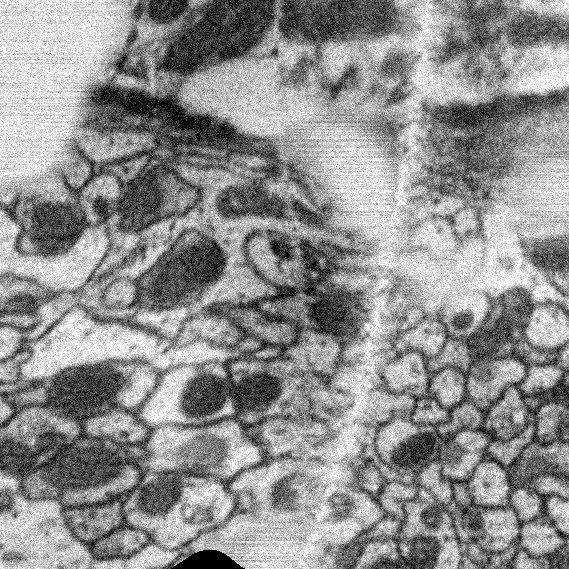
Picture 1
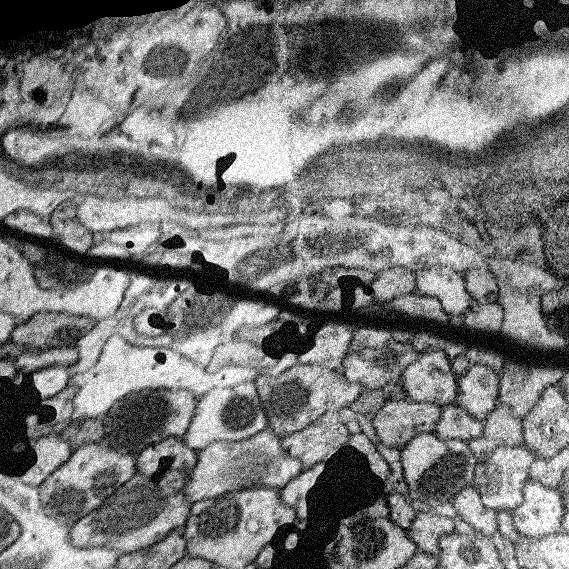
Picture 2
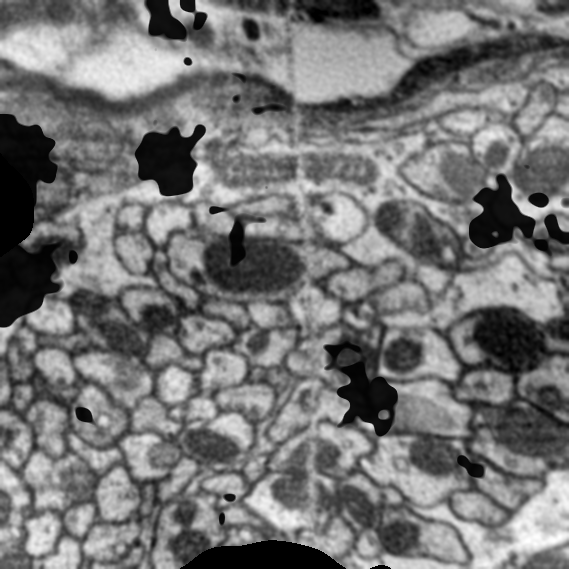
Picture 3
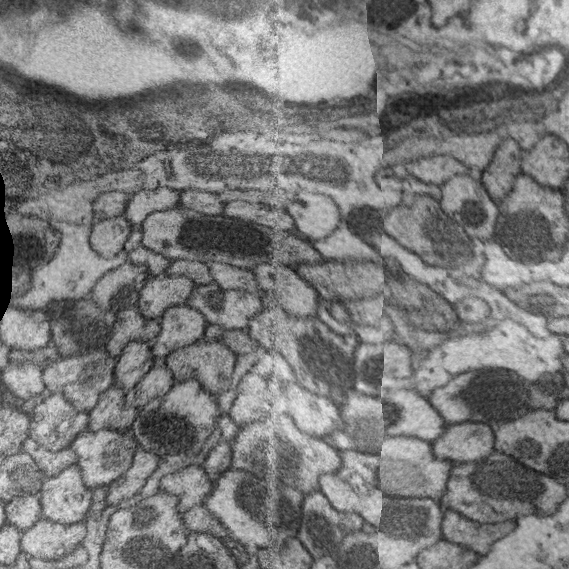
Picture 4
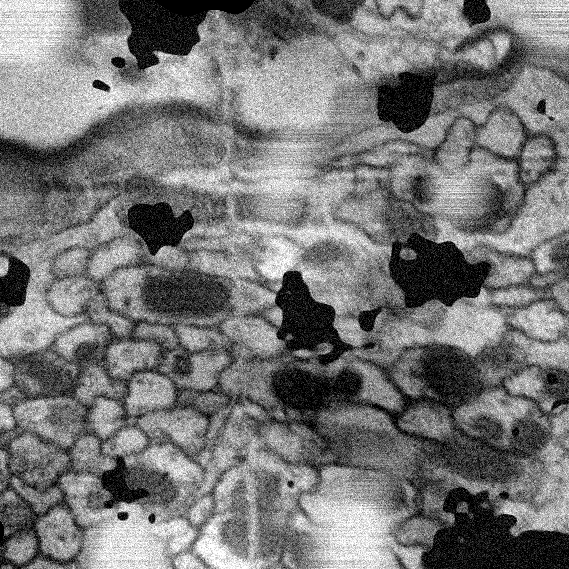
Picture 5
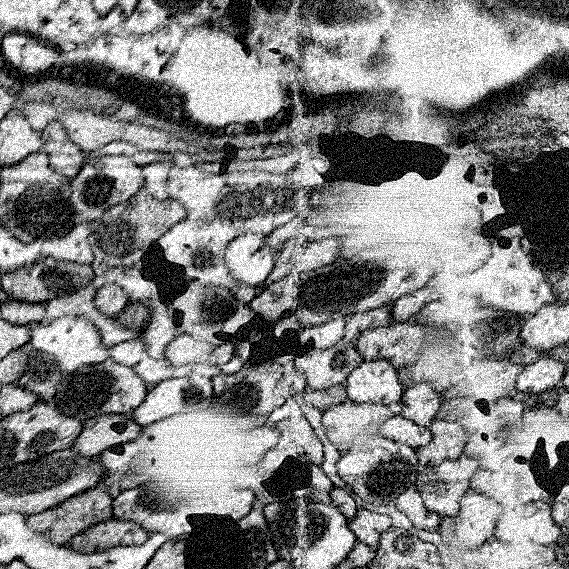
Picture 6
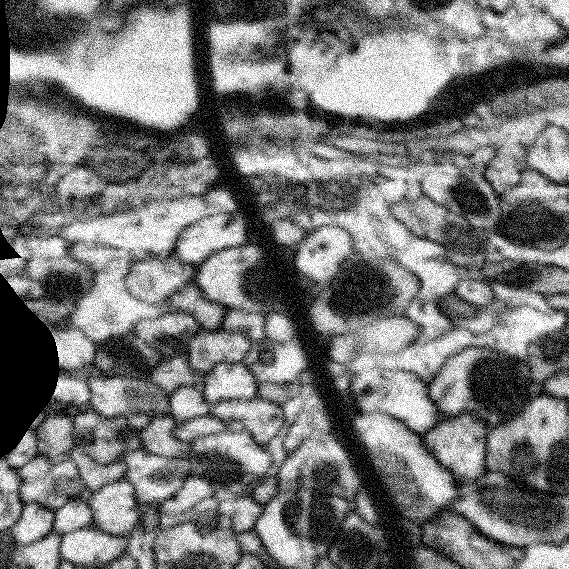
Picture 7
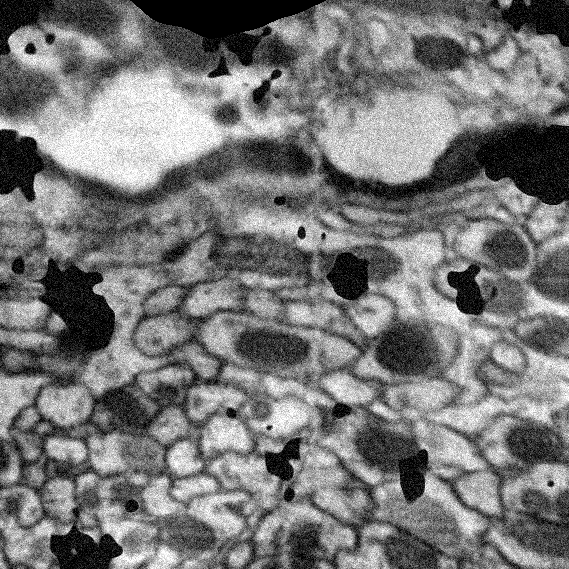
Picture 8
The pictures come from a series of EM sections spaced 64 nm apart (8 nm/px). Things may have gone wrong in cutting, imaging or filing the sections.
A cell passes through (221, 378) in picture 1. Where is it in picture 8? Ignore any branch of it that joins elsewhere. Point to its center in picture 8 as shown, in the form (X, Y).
(440, 446)

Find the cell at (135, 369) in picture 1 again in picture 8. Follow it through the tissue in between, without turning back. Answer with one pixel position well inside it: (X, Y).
(509, 442)

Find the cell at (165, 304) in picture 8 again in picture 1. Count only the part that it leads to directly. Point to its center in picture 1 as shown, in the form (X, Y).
(467, 222)

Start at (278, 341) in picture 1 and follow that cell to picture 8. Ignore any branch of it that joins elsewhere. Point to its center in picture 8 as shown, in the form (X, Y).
(412, 351)

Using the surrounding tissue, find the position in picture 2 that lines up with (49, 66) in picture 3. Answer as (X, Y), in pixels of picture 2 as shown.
(539, 103)

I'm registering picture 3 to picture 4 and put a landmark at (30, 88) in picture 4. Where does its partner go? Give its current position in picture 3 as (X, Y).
(65, 97)

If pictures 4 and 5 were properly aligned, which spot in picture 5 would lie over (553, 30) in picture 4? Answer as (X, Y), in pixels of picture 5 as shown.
(498, 16)

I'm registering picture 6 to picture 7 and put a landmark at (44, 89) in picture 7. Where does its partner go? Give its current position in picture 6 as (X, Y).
(565, 62)

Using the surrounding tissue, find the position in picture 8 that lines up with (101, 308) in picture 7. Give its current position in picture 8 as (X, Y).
(104, 362)

